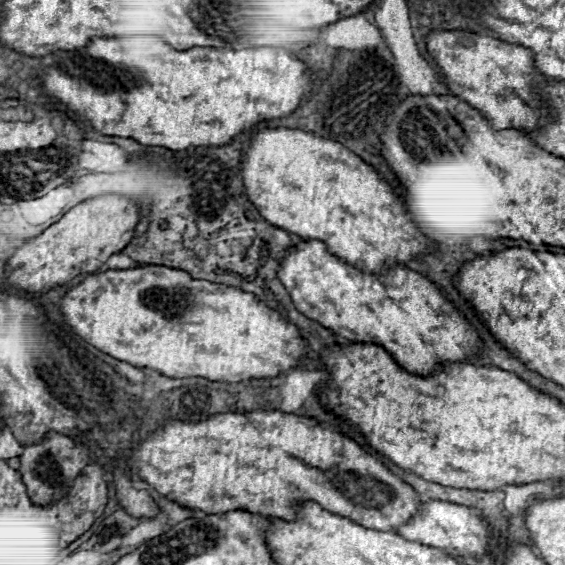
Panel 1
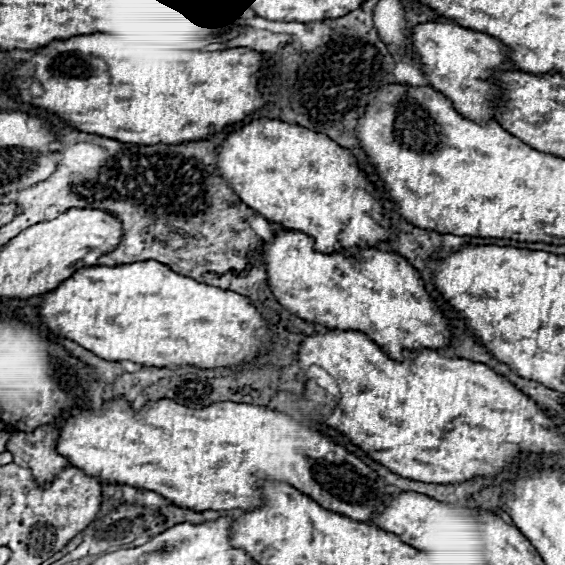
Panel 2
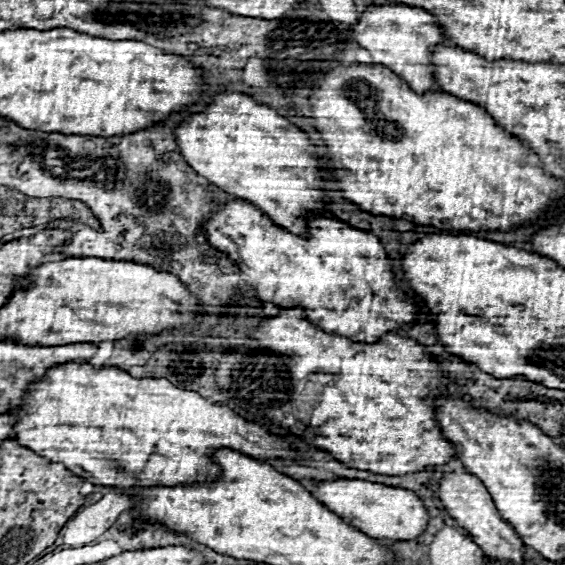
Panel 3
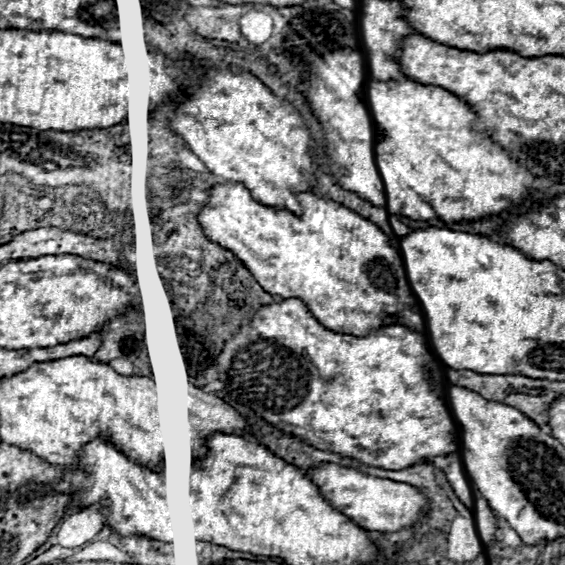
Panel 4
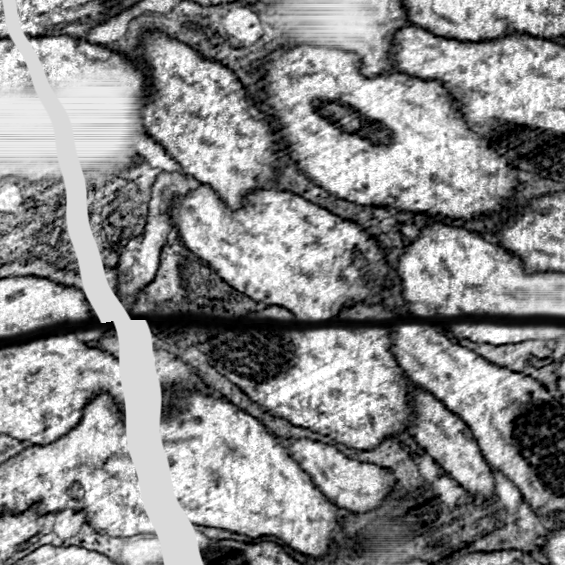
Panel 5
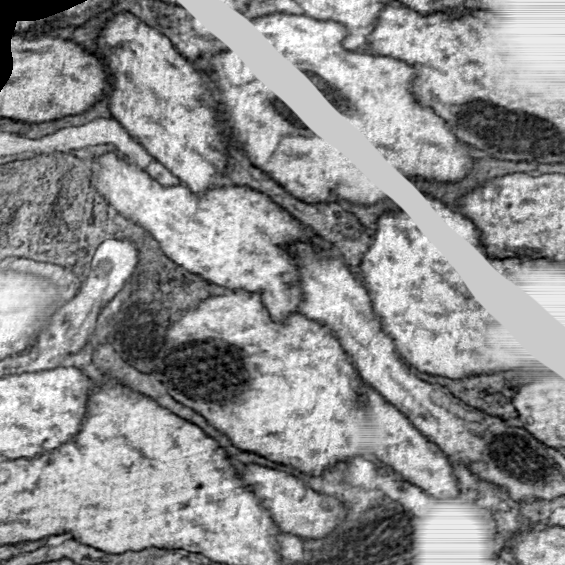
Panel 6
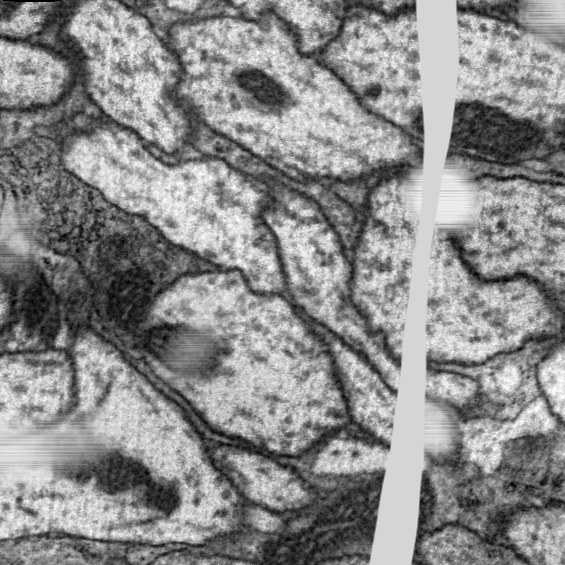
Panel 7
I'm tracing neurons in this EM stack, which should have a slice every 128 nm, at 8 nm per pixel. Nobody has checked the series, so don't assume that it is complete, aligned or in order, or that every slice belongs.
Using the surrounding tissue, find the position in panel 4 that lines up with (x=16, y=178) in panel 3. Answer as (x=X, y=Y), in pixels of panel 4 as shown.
(x=15, y=178)

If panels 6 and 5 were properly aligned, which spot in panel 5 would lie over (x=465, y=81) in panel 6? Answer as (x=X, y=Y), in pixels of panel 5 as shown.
(x=474, y=91)

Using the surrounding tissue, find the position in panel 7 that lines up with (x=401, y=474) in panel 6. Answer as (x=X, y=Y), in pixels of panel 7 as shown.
(x=428, y=462)

